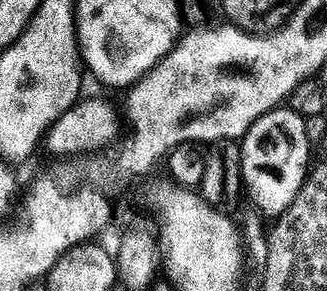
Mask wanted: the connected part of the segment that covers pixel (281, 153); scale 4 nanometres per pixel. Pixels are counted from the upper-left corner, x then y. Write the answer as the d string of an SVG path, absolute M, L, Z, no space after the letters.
M278 107L263 115L240 142L243 175L248 192L253 192L253 205L270 219L276 219L289 210L311 173L306 118L296 108L285 108L289 107Z

